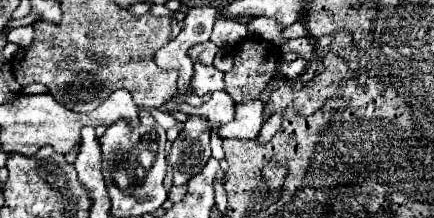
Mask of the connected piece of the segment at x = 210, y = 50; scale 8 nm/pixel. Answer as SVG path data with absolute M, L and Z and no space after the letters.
M200 42L200 44L194 44L190 50L188 50L188 54L190 54L190 58L196 62L196 60L200 60L200 62L204 62L204 64L212 64L212 60L214 60L214 56L216 56L216 52L218 52L218 46L214 44L214 42Z

